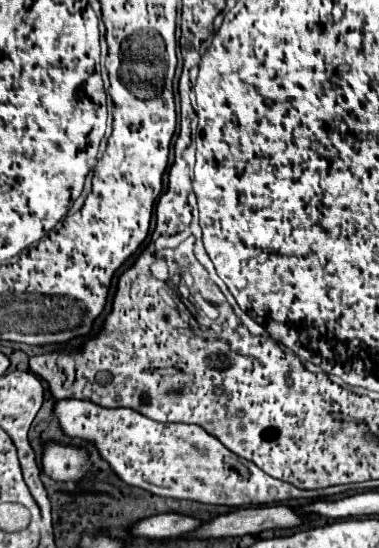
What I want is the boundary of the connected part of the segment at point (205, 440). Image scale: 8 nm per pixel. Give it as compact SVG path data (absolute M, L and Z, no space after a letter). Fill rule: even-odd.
M64 398L56 400L52 408L54 418L58 420L58 426L64 436L68 438L80 438L84 442L94 444L100 458L110 464L110 468L118 474L120 480L124 480L130 486L138 486L142 490L148 490L156 496L164 498L184 498L194 500L202 504L218 504L218 506L266 506L276 504L284 500L302 500L302 498L320 498L320 490L300 490L288 482L282 482L278 478L272 478L264 474L258 466L252 462L234 456L218 438L212 438L202 426L192 424L174 424L174 422L156 422L146 418L140 412L128 410L128 408L102 408L88 400L76 400L76 398ZM206 446L206 456L198 456L196 448Z

